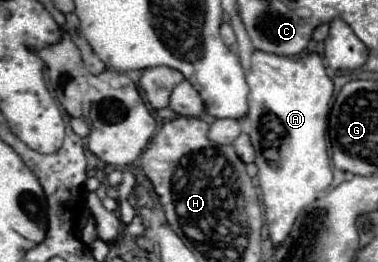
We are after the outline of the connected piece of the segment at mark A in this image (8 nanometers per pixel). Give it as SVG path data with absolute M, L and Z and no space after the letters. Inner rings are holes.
M254 50L252 54L252 70L248 74L250 84L250 96L248 96L248 134L258 148L256 164L258 164L258 186L262 190L262 202L266 210L266 224L268 224L268 236L274 246L284 244L286 236L290 234L290 228L296 220L296 216L316 200L318 192L326 190L332 182L332 170L328 160L328 148L326 148L326 116L330 110L330 100L334 94L334 84L326 76L324 62L318 54L304 54L304 56L276 56L266 54L260 50Z

